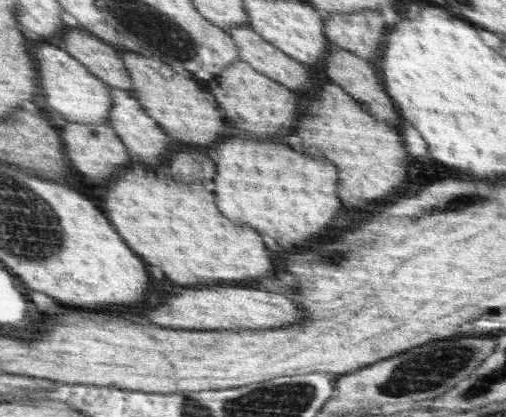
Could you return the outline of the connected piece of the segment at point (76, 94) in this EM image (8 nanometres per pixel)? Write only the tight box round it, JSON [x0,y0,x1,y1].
[33,44,113,125]

